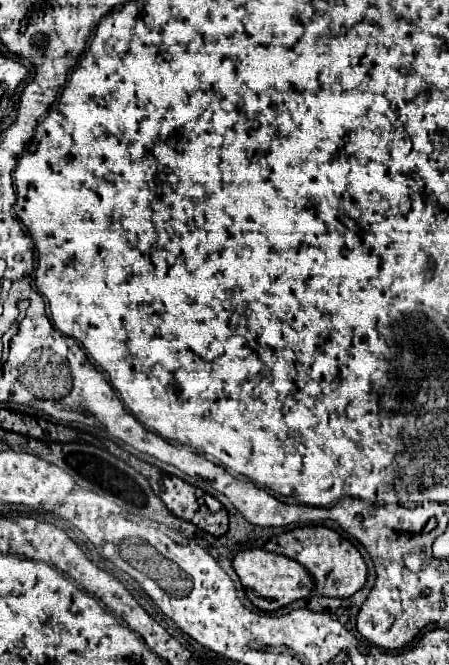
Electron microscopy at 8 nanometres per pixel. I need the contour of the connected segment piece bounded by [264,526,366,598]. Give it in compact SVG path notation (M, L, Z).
M300 526L294 530L288 530L280 536L274 536L264 546L268 552L276 552L282 556L288 556L312 574L316 590L314 594L332 596L332 598L348 598L356 594L366 584L366 564L358 548L346 538L342 538L336 530L326 526Z

